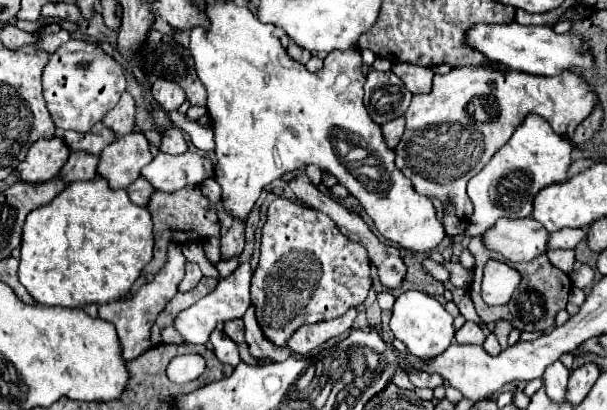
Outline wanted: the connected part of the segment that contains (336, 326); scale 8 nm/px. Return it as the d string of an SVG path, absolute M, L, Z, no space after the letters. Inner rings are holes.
M349 309L343 317L337 317L337 319L331 319L331 321L321 321L321 323L315 323L315 325L303 325L299 331L295 331L295 335L289 339L287 347L293 351L293 353L299 353L299 355L307 355L309 351L317 349L321 343L325 343L327 339L333 339L333 337L339 337L343 335L345 331L351 329L353 321L357 317L357 311L355 309Z

